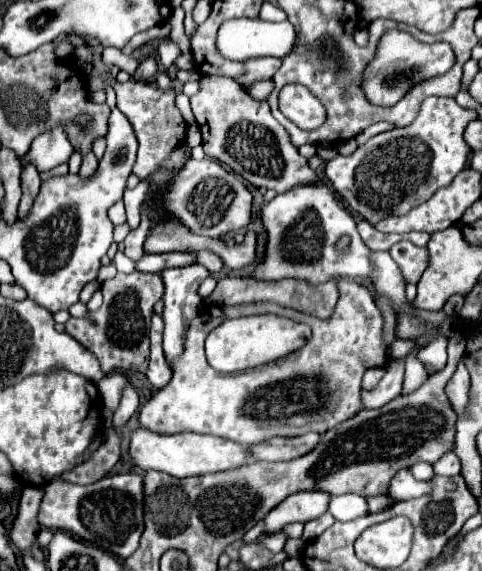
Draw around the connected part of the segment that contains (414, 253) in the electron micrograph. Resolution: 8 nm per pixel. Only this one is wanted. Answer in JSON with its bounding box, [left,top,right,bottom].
[404,240,428,280]

